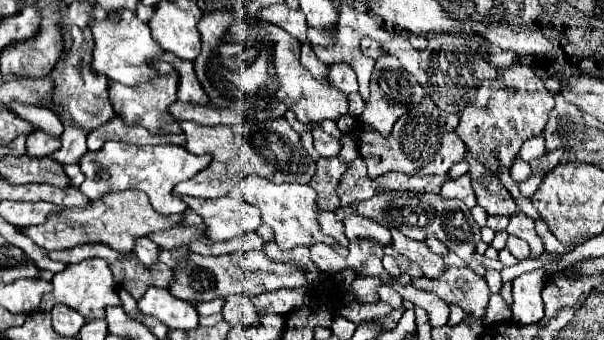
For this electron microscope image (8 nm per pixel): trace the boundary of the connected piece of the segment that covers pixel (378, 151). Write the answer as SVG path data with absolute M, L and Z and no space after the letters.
M425 96L425 100L419 104L419 108L415 108L413 116L405 114L395 122L393 132L387 138L381 138L381 134L377 130L373 130L371 126L361 124L359 118L351 132L357 138L359 154L367 164L367 176L371 180L379 178L385 172L403 172L403 174L417 174L417 176L447 174L447 170L453 164L457 164L465 158L463 140L459 140L459 136L455 136L457 122L459 122L459 118L455 114L441 118L441 110L431 104L429 96Z

